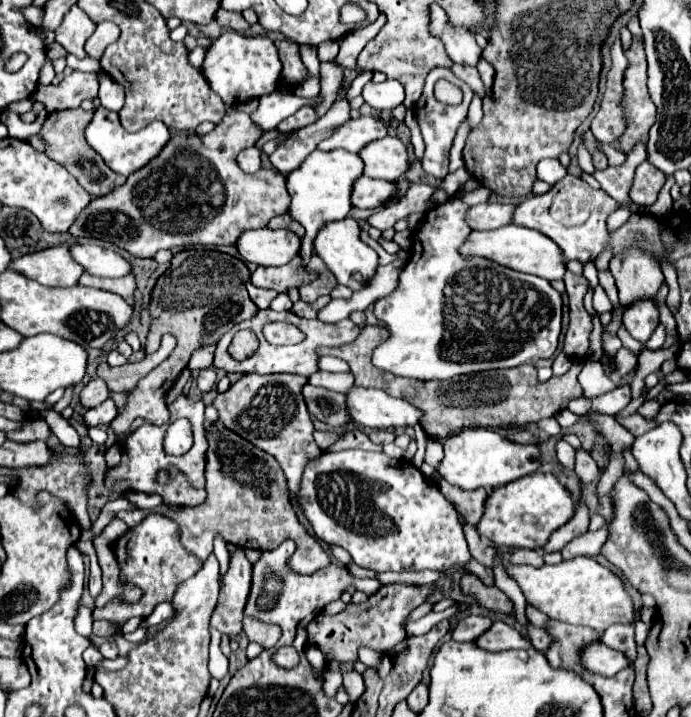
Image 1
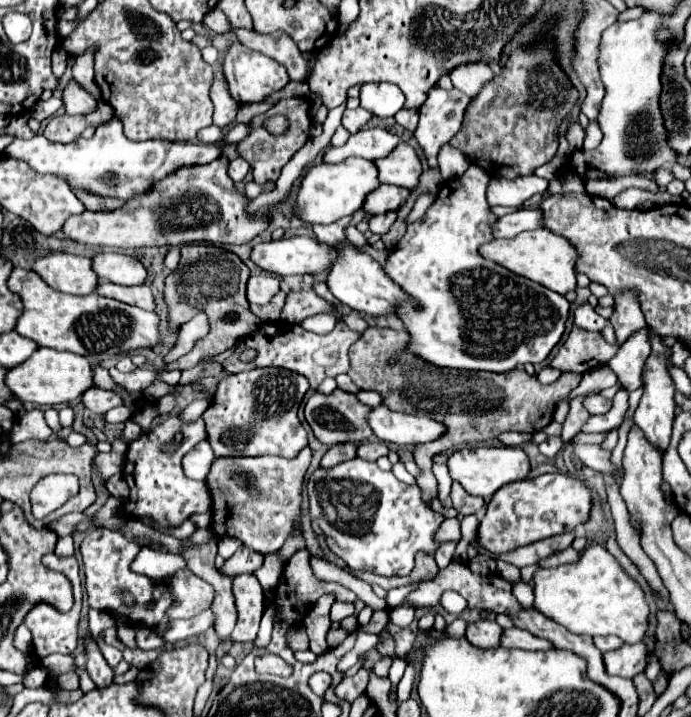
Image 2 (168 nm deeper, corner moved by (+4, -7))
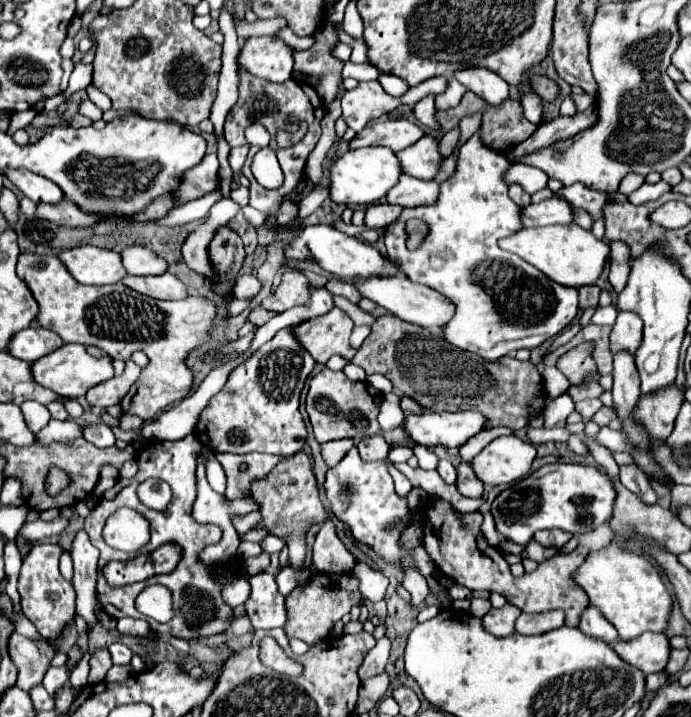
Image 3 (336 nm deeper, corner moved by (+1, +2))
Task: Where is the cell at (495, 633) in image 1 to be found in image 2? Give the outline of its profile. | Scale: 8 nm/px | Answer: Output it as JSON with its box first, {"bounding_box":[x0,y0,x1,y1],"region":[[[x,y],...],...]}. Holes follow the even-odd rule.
{"bounding_box":[502,627,552,651],"region":[[[512,627],[502,633],[502,647],[516,647],[516,649],[526,649],[526,651],[538,651],[538,649],[550,649],[552,643],[546,639],[538,639],[536,635],[530,635],[524,629]]]}

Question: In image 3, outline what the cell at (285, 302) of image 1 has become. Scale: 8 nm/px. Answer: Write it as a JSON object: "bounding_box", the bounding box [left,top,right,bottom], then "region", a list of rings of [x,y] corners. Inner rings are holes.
{"bounding_box":[329,146,401,206],"region":[[[371,146],[371,148],[347,150],[345,154],[337,156],[331,162],[329,174],[331,174],[329,176],[329,196],[335,204],[363,206],[363,204],[373,204],[385,198],[385,194],[397,184],[401,166],[397,162],[397,156],[389,148]]]}

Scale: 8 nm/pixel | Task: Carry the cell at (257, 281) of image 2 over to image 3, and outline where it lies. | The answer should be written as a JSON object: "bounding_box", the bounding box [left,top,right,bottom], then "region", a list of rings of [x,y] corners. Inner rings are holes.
{"bounding_box":[233,274,263,300],"region":[[[243,274],[237,278],[233,294],[235,294],[235,298],[247,300],[247,298],[255,298],[261,292],[261,288],[263,288],[263,284],[255,274]]]}

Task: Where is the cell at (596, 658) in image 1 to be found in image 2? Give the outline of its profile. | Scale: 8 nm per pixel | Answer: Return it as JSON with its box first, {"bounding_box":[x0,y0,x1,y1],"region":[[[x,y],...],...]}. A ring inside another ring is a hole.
{"bounding_box":[604,645,648,679],"region":[[[622,645],[616,651],[608,651],[604,655],[604,665],[610,675],[620,675],[626,679],[634,679],[638,673],[646,671],[648,665],[648,645]]]}

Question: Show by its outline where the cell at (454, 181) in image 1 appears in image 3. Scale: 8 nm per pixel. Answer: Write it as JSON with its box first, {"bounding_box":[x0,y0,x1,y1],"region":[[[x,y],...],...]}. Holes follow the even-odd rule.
{"bounding_box":[365,202,401,228],"region":[[[381,202],[381,204],[373,204],[367,208],[365,212],[365,226],[369,228],[385,228],[389,224],[393,224],[399,214],[401,214],[401,206],[393,206],[393,204],[387,204],[387,202]]]}

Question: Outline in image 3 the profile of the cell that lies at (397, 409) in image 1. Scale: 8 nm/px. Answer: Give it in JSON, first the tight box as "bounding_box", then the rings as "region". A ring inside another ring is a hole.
{"bounding_box":[401,412,485,448],"region":[[[421,412],[409,414],[401,428],[417,444],[459,448],[485,426],[485,416],[479,412]]]}

